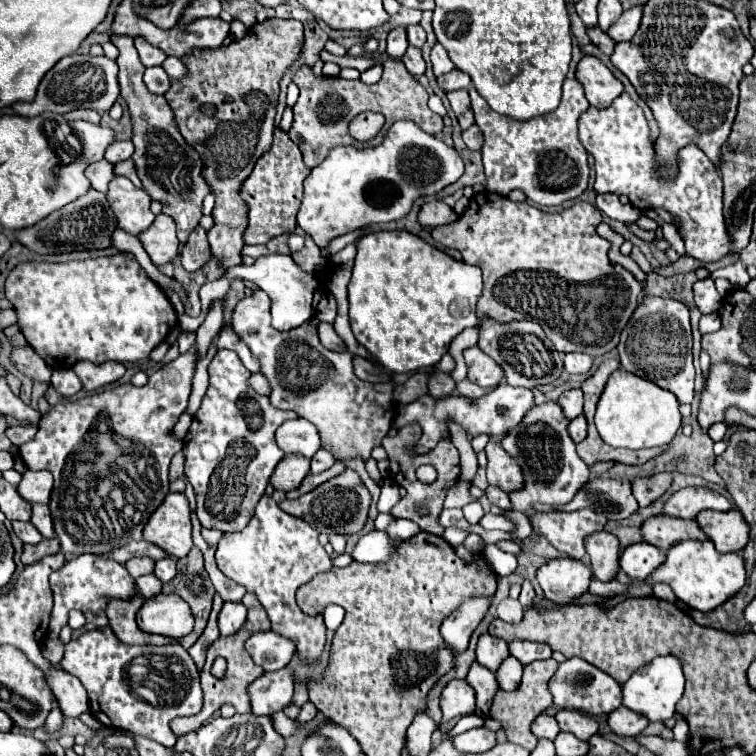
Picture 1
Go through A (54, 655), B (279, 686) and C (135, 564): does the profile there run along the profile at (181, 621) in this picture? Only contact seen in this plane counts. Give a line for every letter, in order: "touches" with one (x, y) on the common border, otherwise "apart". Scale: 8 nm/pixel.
A: apart
B: apart
C: apart

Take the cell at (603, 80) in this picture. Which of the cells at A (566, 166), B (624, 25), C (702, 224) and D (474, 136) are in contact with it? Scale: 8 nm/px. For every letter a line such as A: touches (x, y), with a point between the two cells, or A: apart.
A: touches (583, 91)
B: apart
C: touches (607, 106)
D: apart

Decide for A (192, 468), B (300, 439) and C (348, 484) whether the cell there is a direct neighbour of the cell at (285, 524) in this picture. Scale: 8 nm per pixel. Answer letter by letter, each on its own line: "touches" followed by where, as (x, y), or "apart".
A: touches (249, 519)
B: apart
C: touches (299, 517)

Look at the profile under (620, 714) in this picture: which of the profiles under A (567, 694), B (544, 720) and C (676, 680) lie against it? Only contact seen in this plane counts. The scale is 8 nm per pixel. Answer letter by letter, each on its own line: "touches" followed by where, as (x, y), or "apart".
A: touches (614, 709)
B: apart
C: touches (636, 711)

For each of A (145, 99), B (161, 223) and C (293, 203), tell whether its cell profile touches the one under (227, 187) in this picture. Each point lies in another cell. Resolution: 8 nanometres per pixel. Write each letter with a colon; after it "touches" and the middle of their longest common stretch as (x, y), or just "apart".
A: touches (187, 143)
B: apart
C: touches (246, 179)

